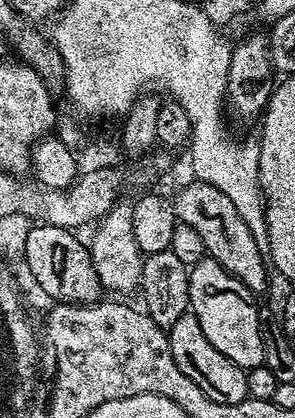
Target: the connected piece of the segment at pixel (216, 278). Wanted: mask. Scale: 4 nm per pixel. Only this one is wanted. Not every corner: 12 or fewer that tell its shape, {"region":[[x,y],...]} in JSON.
{"region":[[209,257],[190,311],[228,361],[263,366],[255,292]]}

